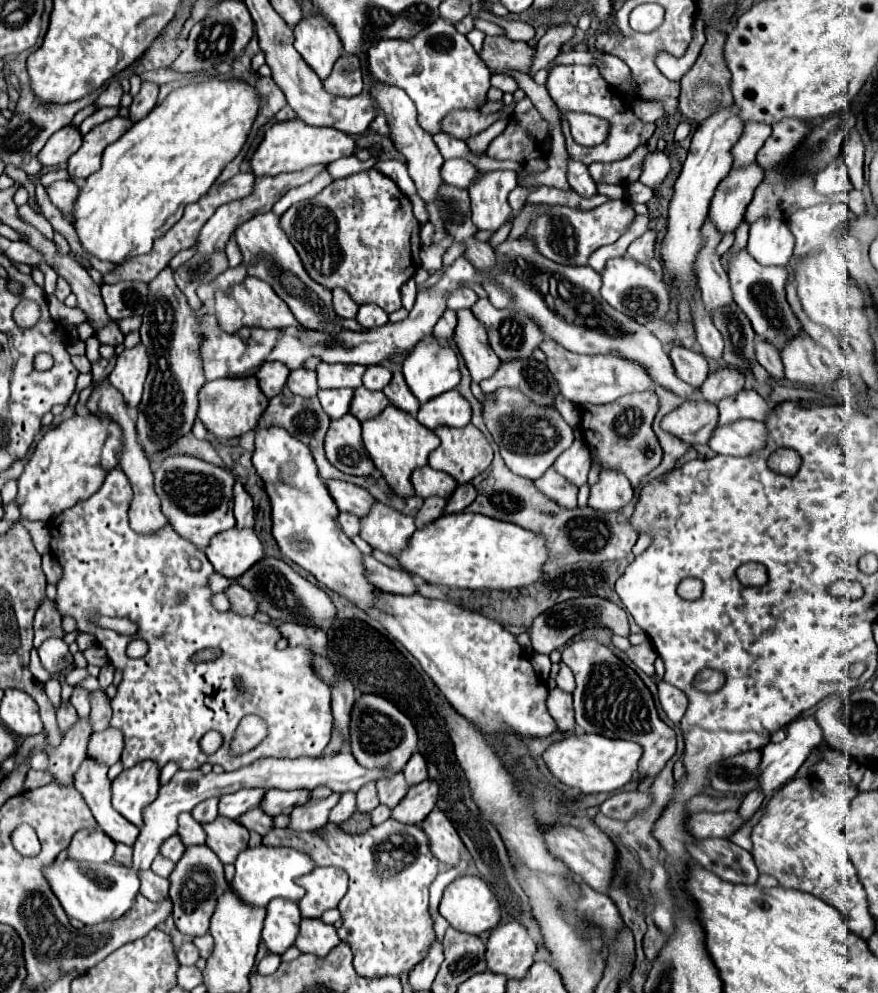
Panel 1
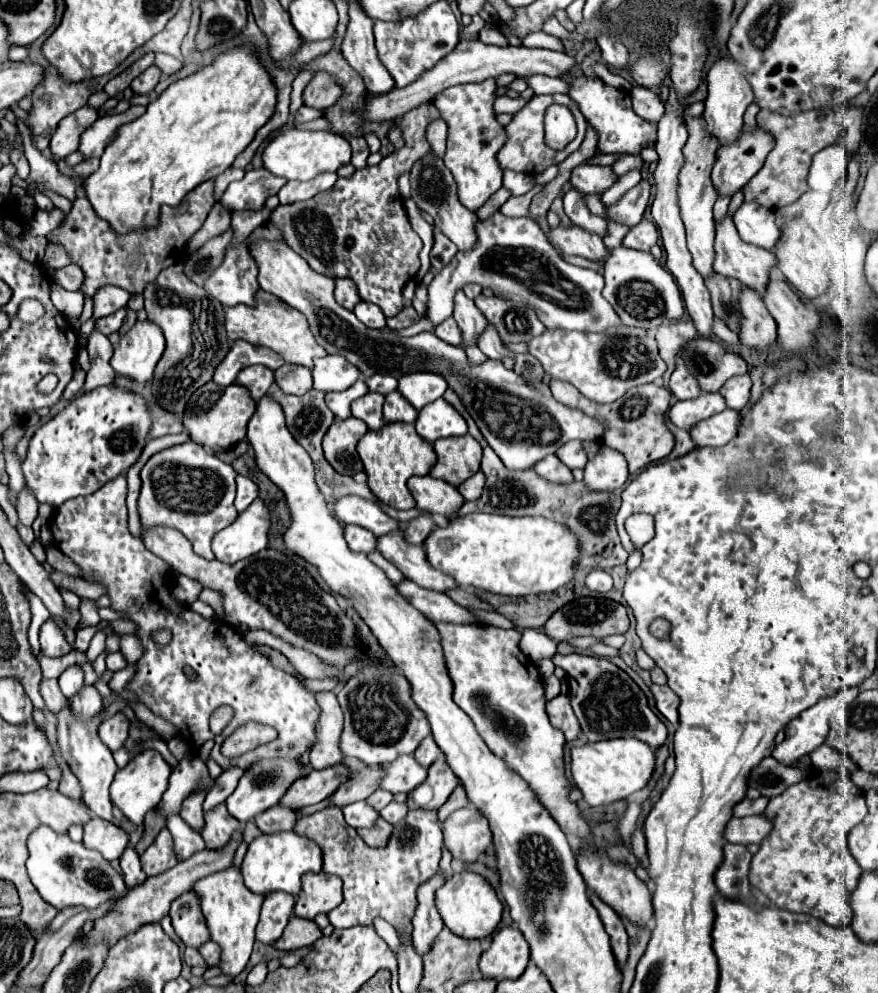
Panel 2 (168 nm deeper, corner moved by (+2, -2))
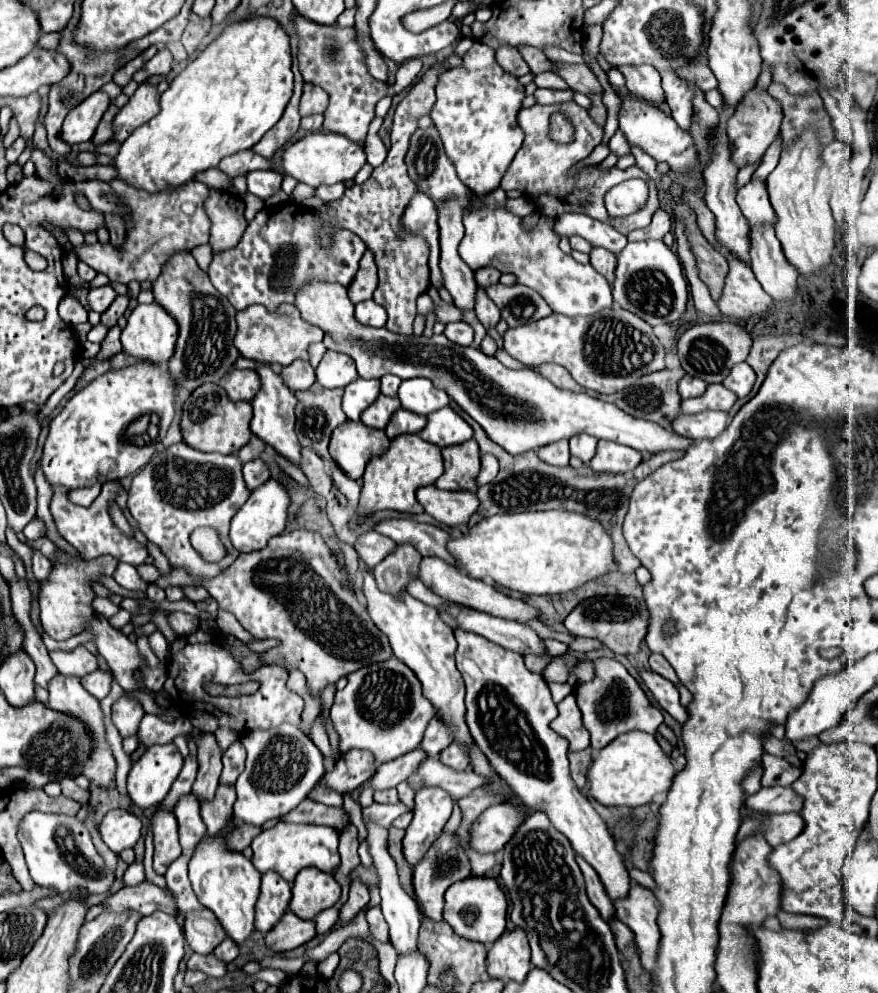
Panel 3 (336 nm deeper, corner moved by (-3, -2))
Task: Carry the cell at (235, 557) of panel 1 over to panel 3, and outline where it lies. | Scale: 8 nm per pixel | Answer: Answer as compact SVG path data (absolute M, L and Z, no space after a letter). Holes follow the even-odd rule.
M270 478L268 482L264 482L262 486L258 486L250 494L250 498L246 500L246 504L232 518L232 528L230 528L230 540L232 540L232 544L240 552L254 552L254 550L264 548L272 536L284 532L286 518L288 518L288 506L290 506L290 496L288 496L286 488L278 480Z

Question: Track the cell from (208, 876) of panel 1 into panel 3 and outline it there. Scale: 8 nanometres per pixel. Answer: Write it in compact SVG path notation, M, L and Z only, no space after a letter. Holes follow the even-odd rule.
M210 910L186 912L184 934L190 948L198 954L210 954L226 938L222 924Z

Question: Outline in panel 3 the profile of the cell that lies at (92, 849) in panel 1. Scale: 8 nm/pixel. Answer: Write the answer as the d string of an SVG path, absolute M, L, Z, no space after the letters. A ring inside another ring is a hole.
M124 808L108 810L100 824L102 840L116 854L120 854L126 848L134 848L134 844L140 838L140 830L142 830L140 818Z

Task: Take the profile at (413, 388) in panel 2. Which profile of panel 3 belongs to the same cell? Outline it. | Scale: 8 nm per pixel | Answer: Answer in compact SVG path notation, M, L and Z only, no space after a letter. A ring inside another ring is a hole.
M428 378L404 380L400 384L398 398L400 398L404 410L420 414L420 416L428 416L450 404L448 394L440 388L434 388L434 384Z

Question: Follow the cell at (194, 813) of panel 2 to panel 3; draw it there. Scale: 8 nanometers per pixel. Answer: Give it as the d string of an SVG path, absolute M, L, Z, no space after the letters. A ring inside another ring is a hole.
M202 732L198 738L194 738L196 746L198 746L198 776L196 782L192 786L192 792L198 798L212 798L216 788L218 788L218 780L220 780L220 772L222 772L222 750L216 742L214 734Z

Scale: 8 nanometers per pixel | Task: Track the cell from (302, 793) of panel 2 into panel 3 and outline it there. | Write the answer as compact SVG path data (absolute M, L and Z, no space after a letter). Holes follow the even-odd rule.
M350 750L336 760L332 772L324 776L328 788L344 794L368 782L376 772L374 756L368 750Z

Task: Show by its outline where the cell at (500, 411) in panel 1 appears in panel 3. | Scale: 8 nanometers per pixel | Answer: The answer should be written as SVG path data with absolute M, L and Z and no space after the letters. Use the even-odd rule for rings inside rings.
M324 282L306 284L296 294L294 306L300 310L302 318L308 324L322 328L324 346L328 350L336 350L336 352L342 352L342 354L348 354L350 358L354 358L358 374L362 378L382 378L384 374L396 374L402 380L418 378L418 376L432 380L436 388L446 390L448 396L454 398L456 404L484 428L484 432L488 434L490 440L500 444L510 454L520 454L520 452L526 452L528 448L538 450L544 444L556 442L560 438L572 438L572 436L582 434L582 432L586 432L594 438L604 438L604 440L612 440L612 442L630 446L642 454L658 454L658 452L666 452L666 450L686 450L692 444L690 438L684 438L672 430L666 430L660 424L654 424L650 420L638 420L614 404L602 402L602 400L592 398L588 394L576 394L570 390L560 390L550 380L536 374L532 368L510 370L504 364L500 364L494 356L486 356L482 350L476 350L472 346L464 348L464 346L452 344L444 334L440 334L440 336L434 334L432 338L400 336L400 334L388 332L386 328L364 326L354 318L352 302L346 294L346 288L340 284L324 284Z

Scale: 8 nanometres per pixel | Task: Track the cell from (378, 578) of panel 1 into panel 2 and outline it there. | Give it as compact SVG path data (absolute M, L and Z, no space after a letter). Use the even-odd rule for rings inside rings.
M403 580L397 584L399 594L411 604L415 606L421 614L425 614L429 620L447 620L447 622L477 622L467 608L455 604L447 594L443 592L435 592L435 590L427 590L417 586L411 580Z

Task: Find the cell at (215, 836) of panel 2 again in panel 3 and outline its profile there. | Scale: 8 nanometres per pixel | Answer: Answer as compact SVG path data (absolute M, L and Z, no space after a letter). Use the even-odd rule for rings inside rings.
M220 784L212 800L202 800L200 802L202 820L208 826L210 834L218 834L226 826L226 820L232 814L234 800L236 800L234 786L232 784Z

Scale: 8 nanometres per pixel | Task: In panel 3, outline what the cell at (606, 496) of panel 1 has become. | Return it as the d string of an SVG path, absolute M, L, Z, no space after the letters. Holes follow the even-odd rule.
M610 440L598 442L598 452L590 462L592 470L596 472L628 472L634 470L642 460L642 454L634 448L620 446Z

